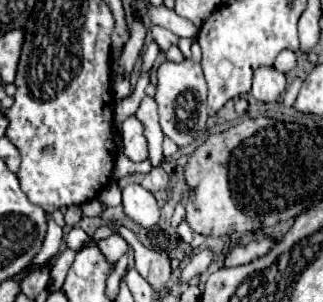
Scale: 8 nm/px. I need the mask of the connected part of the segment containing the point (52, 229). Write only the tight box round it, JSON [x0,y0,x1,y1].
[31,218,63,266]

